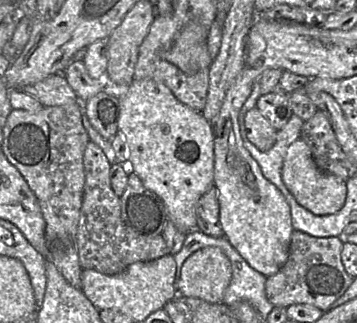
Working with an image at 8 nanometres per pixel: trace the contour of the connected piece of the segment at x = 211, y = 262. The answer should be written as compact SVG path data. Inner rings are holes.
M205 247L183 263L176 281L176 295L222 303L231 277L231 263L225 254L219 248Z

